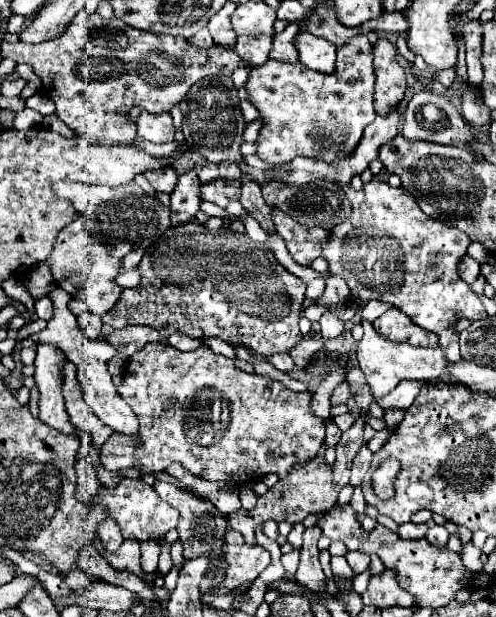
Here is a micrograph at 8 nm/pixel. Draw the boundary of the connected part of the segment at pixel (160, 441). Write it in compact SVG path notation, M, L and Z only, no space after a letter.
M158 342L146 344L142 358L124 374L118 392L140 420L138 440L144 446L140 454L122 454L128 462L102 462L108 470L132 468L136 460L142 464L142 472L166 470L172 462L182 462L188 470L208 480L242 486L266 474L276 474L278 478L288 476L292 464L306 462L318 452L326 432L324 422L308 410L310 392L290 392L266 376L242 372L234 366L234 360L214 354L204 344L192 352L180 352Z

